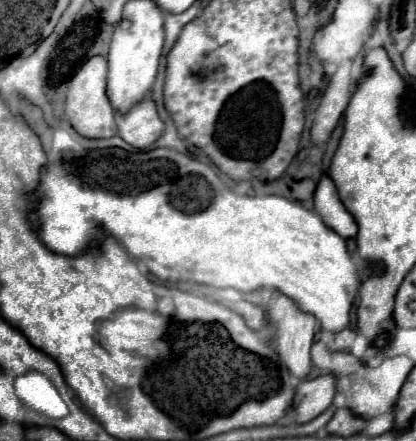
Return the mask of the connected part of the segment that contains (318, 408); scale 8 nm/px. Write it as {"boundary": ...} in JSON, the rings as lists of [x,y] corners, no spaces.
{"boundary":[[[320,374],[312,380],[302,380],[296,388],[294,412],[298,414],[298,424],[308,422],[322,414],[334,398],[334,374]]]}

